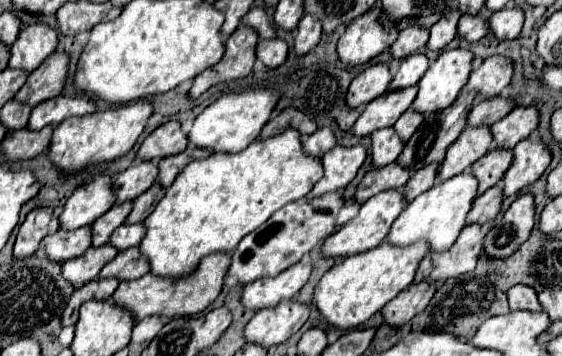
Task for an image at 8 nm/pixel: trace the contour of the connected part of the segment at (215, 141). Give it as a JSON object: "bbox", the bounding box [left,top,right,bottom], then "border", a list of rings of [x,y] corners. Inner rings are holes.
{"bbox":[188,90,280,154],"border":[[[248,90],[242,94],[224,94],[214,104],[210,104],[192,124],[188,140],[198,148],[208,148],[214,154],[236,154],[252,144],[262,126],[268,122],[280,94],[274,90]]]}

